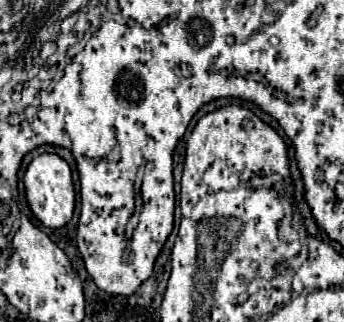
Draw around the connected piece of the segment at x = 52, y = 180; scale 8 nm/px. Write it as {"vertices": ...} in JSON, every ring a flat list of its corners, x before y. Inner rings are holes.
{"vertices":[[41,154,33,158,25,172,25,190,27,190,27,202,31,206,31,212,39,222,43,222,49,228,61,228,73,218,75,210,75,188,69,164,57,156,57,154]]}

